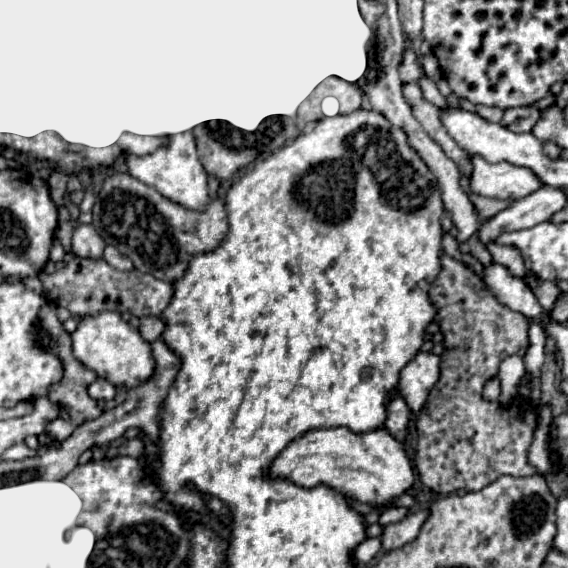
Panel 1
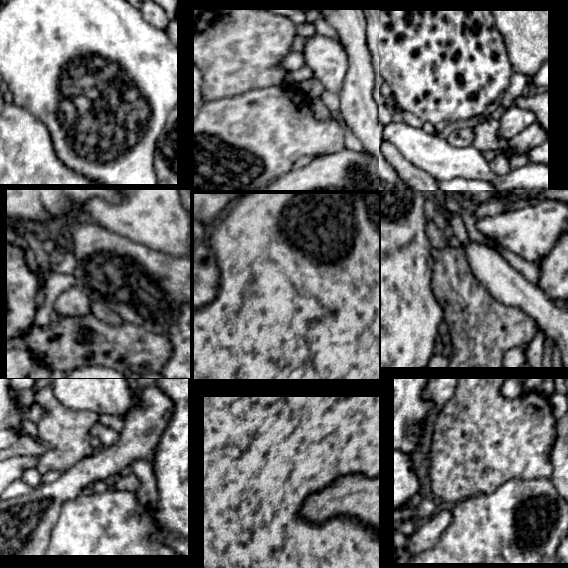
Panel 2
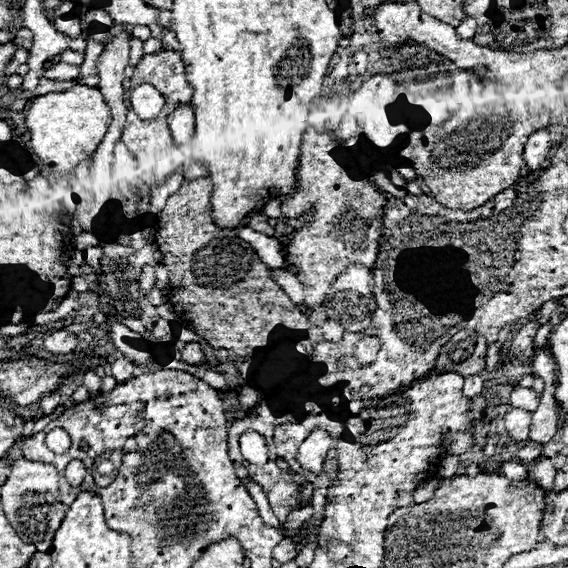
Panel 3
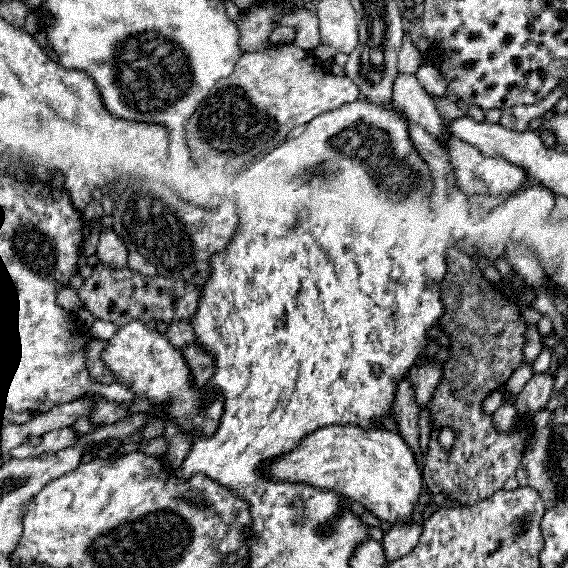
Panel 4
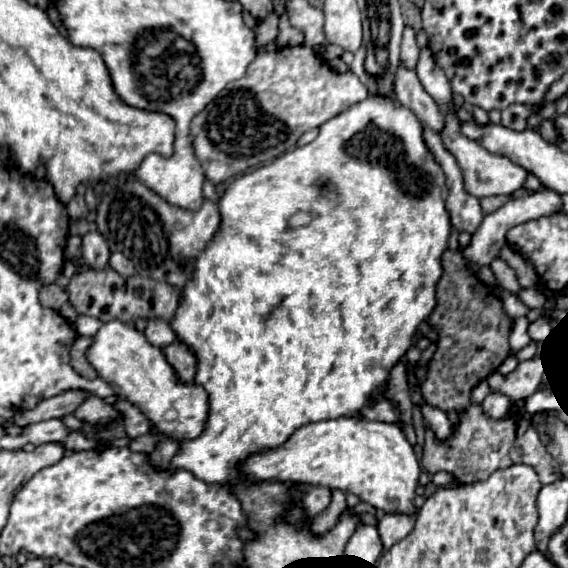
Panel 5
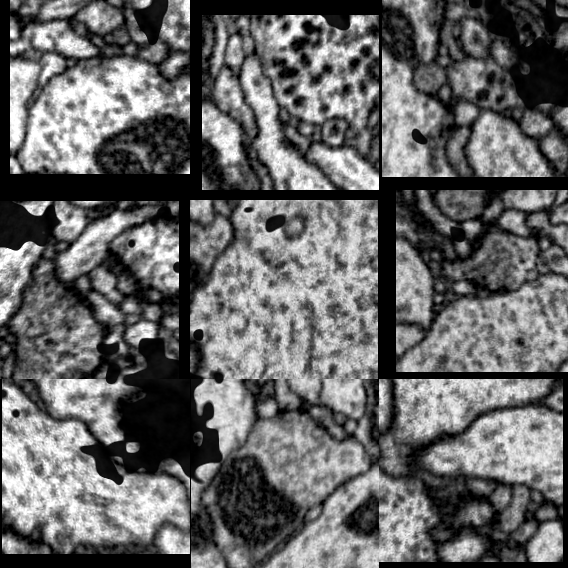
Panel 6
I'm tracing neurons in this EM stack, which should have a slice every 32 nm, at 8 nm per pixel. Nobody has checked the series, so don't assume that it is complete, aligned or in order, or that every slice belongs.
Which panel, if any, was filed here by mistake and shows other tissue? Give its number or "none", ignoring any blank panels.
3

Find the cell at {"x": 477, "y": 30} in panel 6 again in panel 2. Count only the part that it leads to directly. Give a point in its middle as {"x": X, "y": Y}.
{"x": 74, "y": 303}

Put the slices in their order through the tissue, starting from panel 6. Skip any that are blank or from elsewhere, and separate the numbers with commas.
6, 5, 4, 1, 2

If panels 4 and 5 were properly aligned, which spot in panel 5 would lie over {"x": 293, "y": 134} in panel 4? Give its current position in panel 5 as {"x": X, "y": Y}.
{"x": 304, "y": 139}

